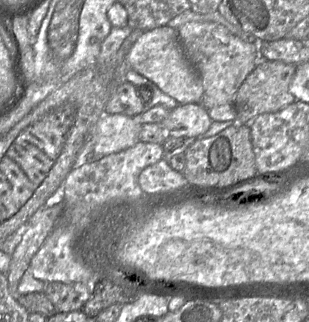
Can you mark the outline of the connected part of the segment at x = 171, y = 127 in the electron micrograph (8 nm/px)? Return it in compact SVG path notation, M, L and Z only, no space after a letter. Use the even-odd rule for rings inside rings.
M199 103L178 105L170 111L162 125L166 137L192 138L204 134L212 122L208 110Z

